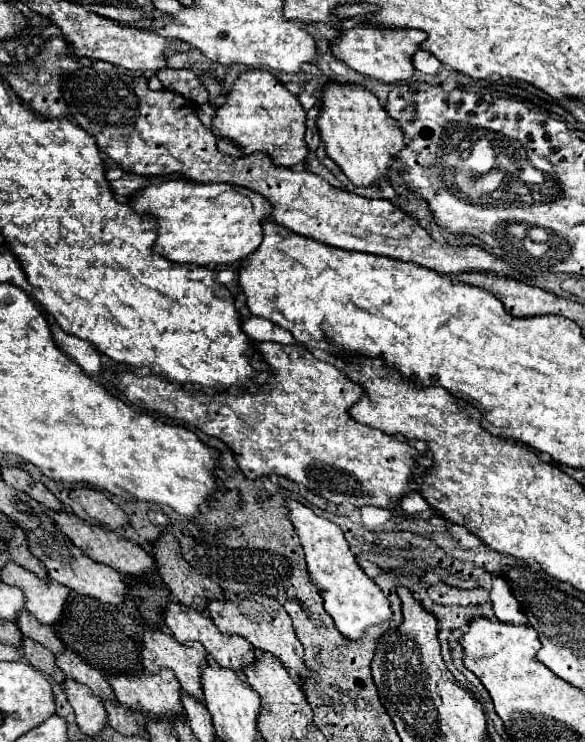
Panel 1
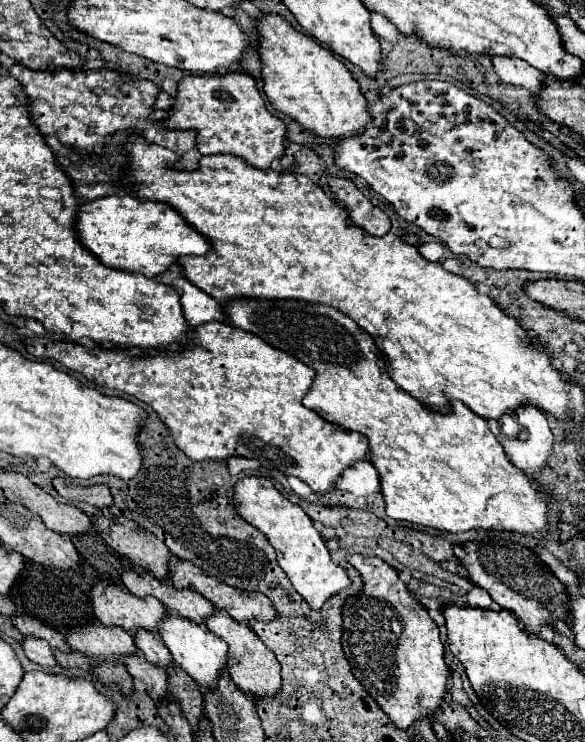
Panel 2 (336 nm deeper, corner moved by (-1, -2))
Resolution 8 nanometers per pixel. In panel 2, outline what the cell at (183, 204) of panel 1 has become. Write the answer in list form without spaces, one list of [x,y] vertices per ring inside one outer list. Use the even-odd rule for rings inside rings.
[[[109,195],[95,201],[83,201],[77,211],[77,235],[81,243],[113,269],[155,277],[167,271],[179,257],[207,255],[211,241],[193,229],[167,203],[141,201],[131,195]]]

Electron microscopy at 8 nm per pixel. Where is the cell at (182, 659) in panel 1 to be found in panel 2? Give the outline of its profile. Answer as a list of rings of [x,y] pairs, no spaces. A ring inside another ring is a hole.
[[[93,587],[91,601],[97,619],[107,627],[121,627],[135,635],[145,629],[157,633],[159,623],[167,619],[167,607],[155,597],[135,597],[125,587]]]

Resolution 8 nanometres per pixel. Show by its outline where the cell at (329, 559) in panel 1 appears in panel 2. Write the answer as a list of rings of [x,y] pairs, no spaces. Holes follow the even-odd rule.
[[[257,477],[239,479],[235,485],[235,505],[245,521],[249,521],[251,525],[255,525],[259,531],[265,533],[265,537],[277,551],[277,561],[281,569],[287,573],[297,593],[315,611],[319,611],[327,599],[351,587],[347,571],[341,565],[333,563],[331,553],[325,541],[321,539],[319,531],[315,529],[313,521],[309,519],[309,515],[299,505],[283,497],[269,479],[257,479]]]

